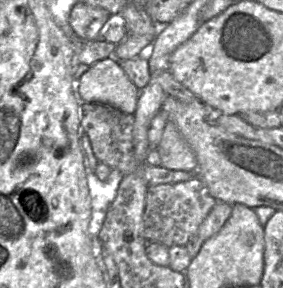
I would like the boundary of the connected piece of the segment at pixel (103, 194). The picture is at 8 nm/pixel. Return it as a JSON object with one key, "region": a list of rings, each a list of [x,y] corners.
{"region":[[[111,169],[110,175],[107,180],[99,180],[94,173],[89,173],[88,176],[88,186],[89,186],[89,193],[91,198],[91,217],[92,221],[94,221],[94,237],[95,237],[95,226],[100,227],[102,224],[105,214],[113,202],[117,195],[117,191],[119,188],[119,184],[123,179],[123,174],[117,169]]]}

